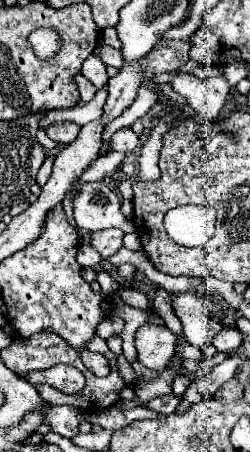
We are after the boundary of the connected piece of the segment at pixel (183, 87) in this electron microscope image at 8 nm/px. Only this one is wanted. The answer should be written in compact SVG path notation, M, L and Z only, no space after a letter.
M176 73L172 79L172 89L180 93L188 105L198 113L198 119L218 121L218 115L230 93L230 83L224 75L200 79L192 73Z

